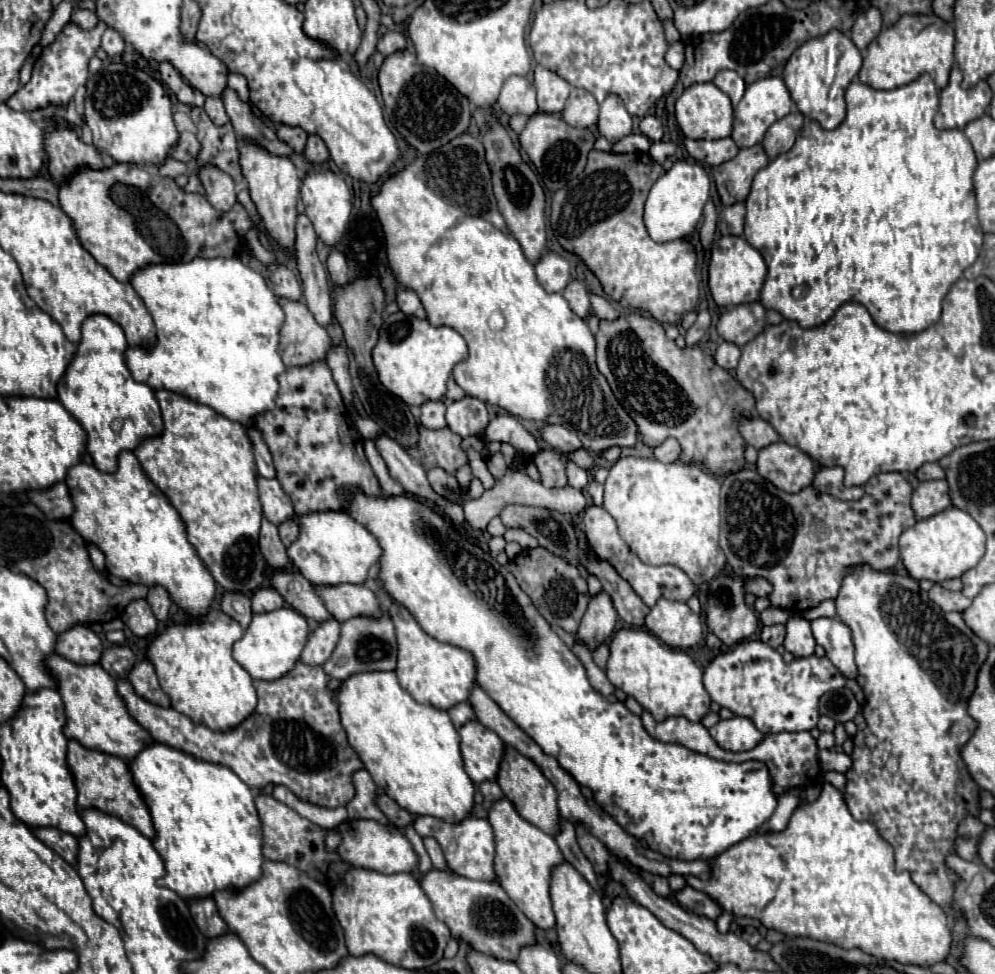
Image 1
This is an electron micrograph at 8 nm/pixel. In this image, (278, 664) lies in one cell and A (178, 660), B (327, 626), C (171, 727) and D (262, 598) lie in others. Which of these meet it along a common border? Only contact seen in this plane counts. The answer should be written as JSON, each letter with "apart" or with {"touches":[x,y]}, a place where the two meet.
{"A":{"touches":[236,660]},"B":{"touches":[304,643]},"C":{"touches":[276,678]},"D":{"touches":[269,610]}}

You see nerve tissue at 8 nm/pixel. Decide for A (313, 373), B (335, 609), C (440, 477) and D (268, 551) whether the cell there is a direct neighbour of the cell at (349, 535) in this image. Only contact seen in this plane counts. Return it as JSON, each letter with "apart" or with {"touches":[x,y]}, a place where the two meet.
{"A":{"touches":[318,510]},"B":{"touches":[337,584]},"C":"apart","D":{"touches":[288,557]}}

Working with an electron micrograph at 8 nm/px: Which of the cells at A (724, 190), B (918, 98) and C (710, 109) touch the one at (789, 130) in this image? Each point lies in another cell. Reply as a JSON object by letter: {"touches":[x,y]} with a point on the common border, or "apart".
{"A":{"touches":[765,152]},"B":{"touches":[792,145]},"C":"apart"}

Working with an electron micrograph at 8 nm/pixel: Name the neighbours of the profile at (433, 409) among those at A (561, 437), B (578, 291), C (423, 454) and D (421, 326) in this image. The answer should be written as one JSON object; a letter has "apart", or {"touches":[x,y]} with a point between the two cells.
{"A":"apart","B":"apart","C":{"touches":[432,429]},"D":{"touches":[431,400]}}

